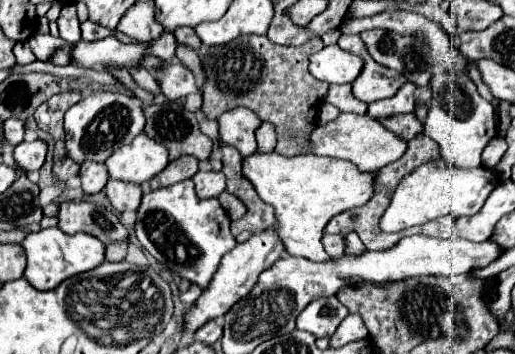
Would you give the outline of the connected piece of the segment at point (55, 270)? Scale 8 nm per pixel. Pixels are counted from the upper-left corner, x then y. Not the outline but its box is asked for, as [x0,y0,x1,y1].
[21,227,105,291]

